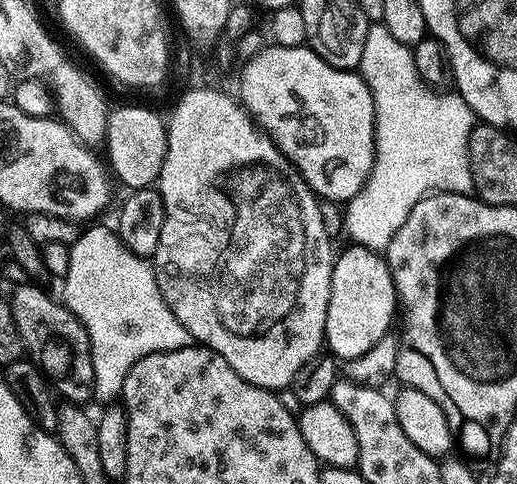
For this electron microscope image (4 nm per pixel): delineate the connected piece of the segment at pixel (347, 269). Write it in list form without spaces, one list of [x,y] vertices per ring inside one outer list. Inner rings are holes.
[[[349,244],[344,254],[332,262],[330,303],[326,311],[324,339],[331,356],[339,359],[344,353],[366,354],[392,328],[392,316],[397,316],[398,302],[392,272],[387,260],[377,250]]]

